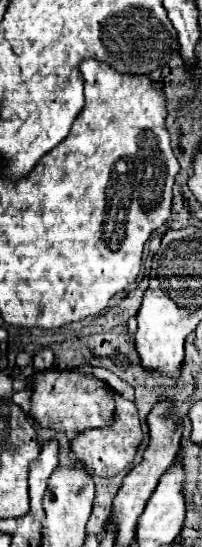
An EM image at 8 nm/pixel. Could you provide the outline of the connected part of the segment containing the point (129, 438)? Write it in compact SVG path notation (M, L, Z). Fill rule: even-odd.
M110 387L115 398L115 419L112 426L108 428L98 428L98 430L84 430L80 432L72 442L70 442L70 456L74 456L80 464L84 462L84 466L102 478L112 478L118 472L122 472L126 466L130 466L134 462L136 450L144 438L142 428L140 428L140 420L138 420L138 410L132 402L124 400L120 394Z

